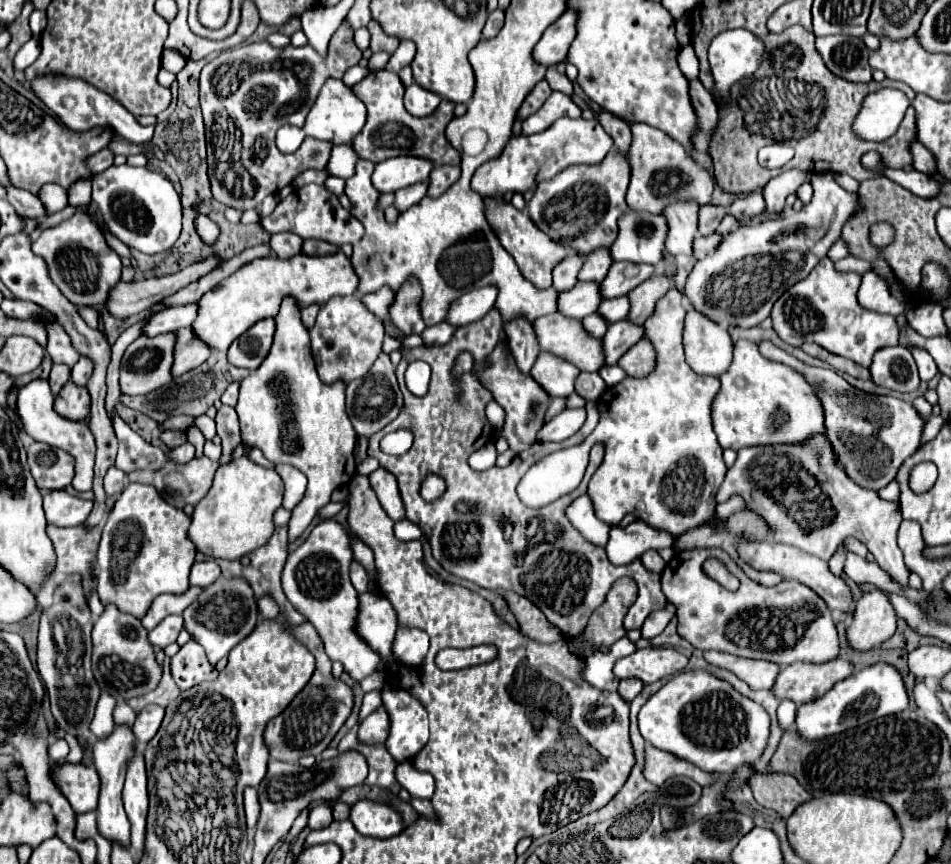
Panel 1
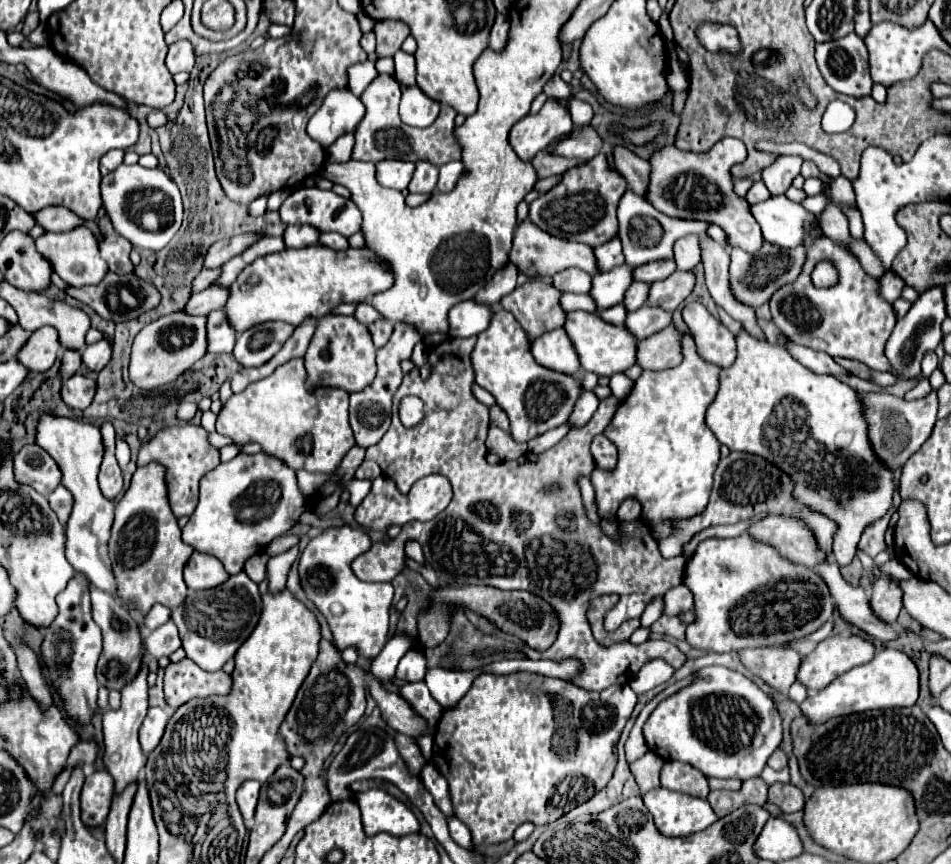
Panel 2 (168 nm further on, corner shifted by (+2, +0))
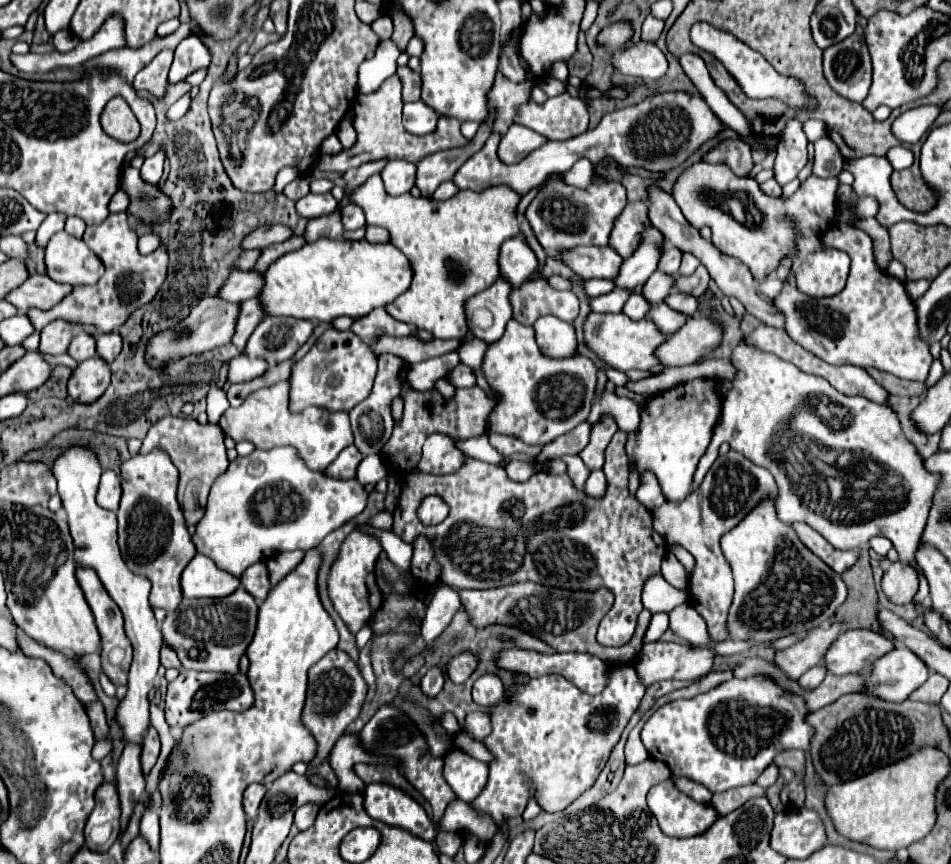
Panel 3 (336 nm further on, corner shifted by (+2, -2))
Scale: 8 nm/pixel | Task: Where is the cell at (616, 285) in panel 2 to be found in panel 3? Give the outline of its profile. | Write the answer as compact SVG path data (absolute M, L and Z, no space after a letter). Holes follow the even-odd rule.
M649 242L641 244L633 256L623 260L623 268L619 268L619 276L615 276L615 288L635 288L635 284L645 284L647 278L655 272L661 250Z

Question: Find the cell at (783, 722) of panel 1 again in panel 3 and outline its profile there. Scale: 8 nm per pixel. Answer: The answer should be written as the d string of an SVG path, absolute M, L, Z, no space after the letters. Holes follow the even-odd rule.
M815 666L815 668L811 668L809 672L805 672L803 678L799 678L799 686L805 688L805 690L813 690L813 688L817 688L817 686L823 682L825 674L827 674L827 672L825 672L821 666Z

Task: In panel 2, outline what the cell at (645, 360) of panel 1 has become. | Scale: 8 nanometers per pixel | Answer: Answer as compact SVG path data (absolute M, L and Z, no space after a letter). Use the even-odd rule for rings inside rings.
M675 326L645 338L639 342L637 364L643 370L665 370L679 366L683 360L681 352L681 332Z

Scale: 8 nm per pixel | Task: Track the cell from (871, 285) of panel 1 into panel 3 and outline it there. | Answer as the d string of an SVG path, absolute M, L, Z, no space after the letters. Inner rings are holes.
M905 280L903 282L905 284L905 292L913 298L913 300L917 300L919 296L923 296L925 292L927 292L927 288L929 288L929 282L927 280Z

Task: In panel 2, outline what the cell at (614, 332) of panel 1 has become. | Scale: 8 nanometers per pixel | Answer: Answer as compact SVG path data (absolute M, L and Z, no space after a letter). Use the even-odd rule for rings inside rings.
M641 306L639 310L635 312L629 312L627 314L627 322L625 326L639 338L647 338L647 336L653 336L655 332L671 326L673 322L673 314L671 312L665 312L663 308L653 308L653 306Z

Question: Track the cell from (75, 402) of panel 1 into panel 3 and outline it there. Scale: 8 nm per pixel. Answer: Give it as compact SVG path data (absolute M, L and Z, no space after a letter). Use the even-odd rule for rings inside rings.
M101 358L85 360L69 378L69 398L77 400L79 404L91 404L103 396L103 392L109 386L109 378L111 372L107 362L103 362Z

